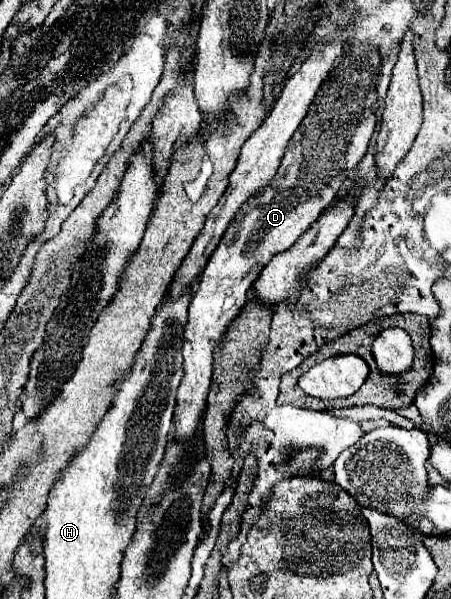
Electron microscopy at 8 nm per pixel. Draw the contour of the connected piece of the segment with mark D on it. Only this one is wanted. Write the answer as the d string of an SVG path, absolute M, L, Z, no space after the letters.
M359 45L337 57L327 79L321 83L301 127L291 137L273 181L251 199L237 215L219 247L213 251L199 287L189 305L189 319L183 333L183 379L177 389L173 413L173 439L187 443L197 437L197 429L207 409L215 347L227 335L229 325L247 303L247 291L257 281L261 269L273 255L289 249L303 231L323 213L343 189L343 183L363 159L375 129L377 75L381 57L375 47Z

